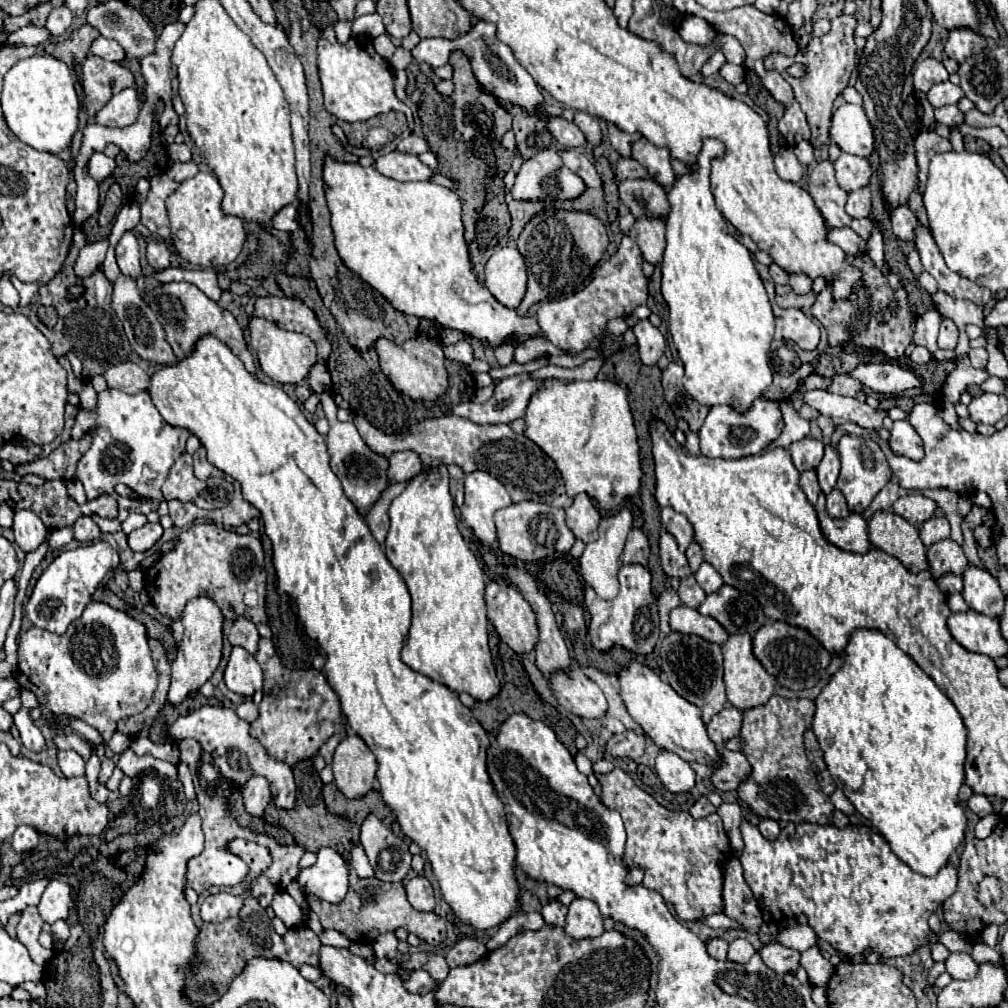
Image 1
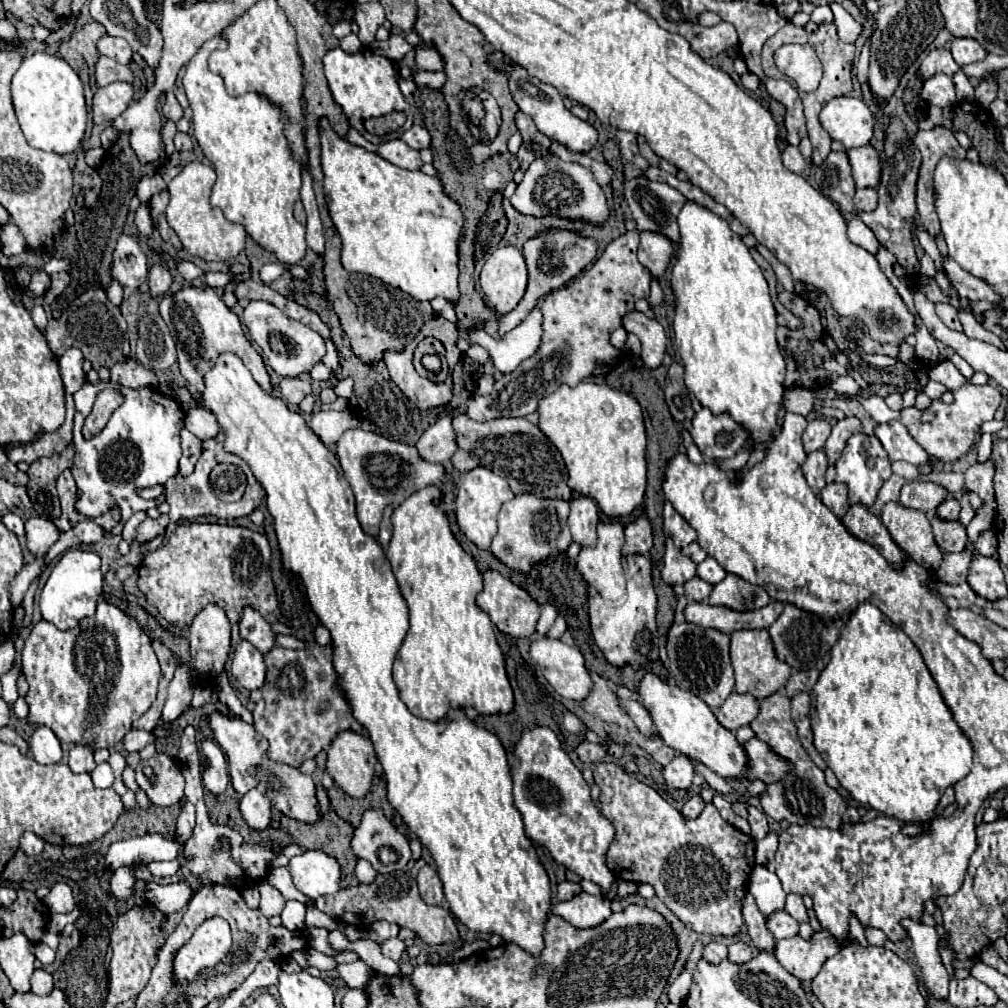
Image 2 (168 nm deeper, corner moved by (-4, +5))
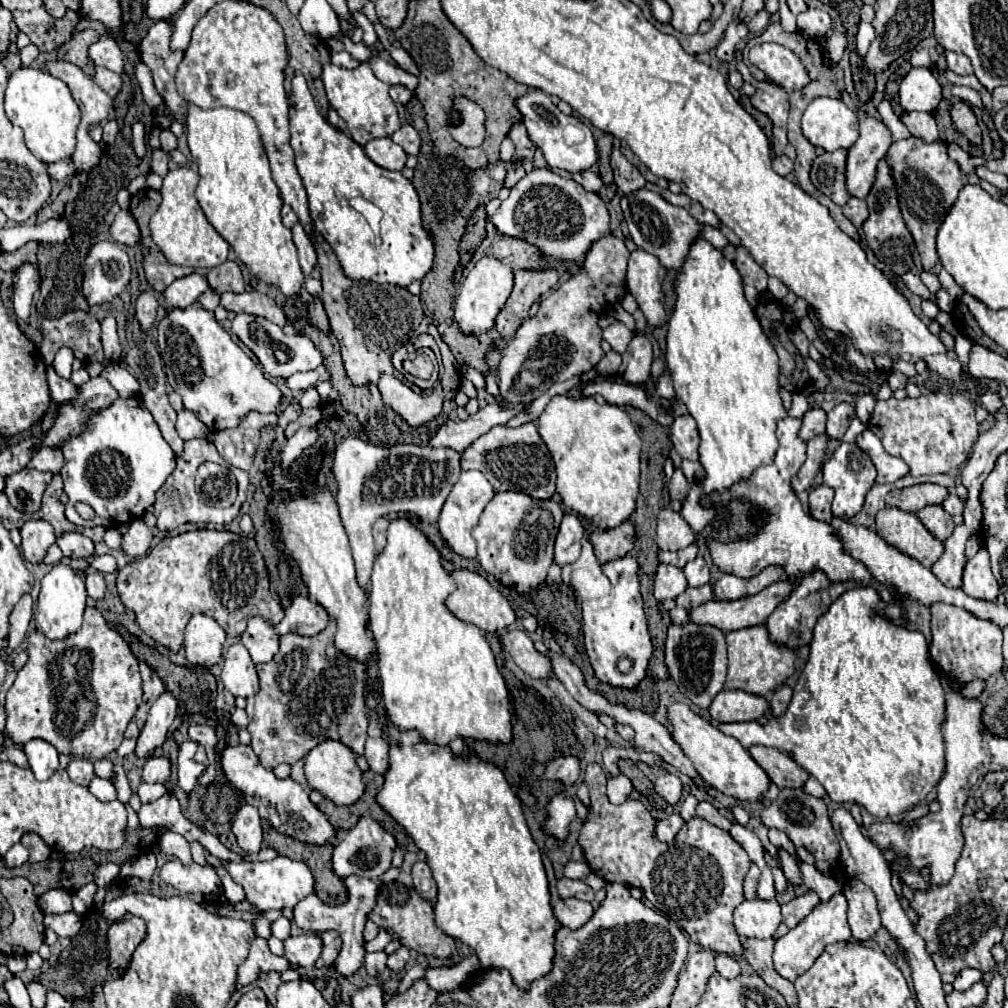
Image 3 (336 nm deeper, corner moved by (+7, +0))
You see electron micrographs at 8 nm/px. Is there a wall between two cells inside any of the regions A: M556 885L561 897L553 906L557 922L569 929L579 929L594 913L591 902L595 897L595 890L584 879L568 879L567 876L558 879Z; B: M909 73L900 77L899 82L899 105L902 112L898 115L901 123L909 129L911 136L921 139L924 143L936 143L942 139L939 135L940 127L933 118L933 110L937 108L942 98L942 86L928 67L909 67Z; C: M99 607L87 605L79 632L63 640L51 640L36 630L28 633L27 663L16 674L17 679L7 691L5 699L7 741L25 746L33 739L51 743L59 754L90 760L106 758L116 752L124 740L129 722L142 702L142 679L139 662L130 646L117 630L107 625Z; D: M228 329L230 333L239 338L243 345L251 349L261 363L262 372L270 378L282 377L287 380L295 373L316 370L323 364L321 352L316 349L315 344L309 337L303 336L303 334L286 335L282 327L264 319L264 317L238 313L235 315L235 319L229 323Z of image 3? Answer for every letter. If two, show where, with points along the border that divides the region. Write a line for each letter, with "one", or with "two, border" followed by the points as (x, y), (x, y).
A: two, border (561, 898), (574, 896), (590, 902)
B: two, border (903, 111), (918, 110), (931, 113)
C: one
D: one

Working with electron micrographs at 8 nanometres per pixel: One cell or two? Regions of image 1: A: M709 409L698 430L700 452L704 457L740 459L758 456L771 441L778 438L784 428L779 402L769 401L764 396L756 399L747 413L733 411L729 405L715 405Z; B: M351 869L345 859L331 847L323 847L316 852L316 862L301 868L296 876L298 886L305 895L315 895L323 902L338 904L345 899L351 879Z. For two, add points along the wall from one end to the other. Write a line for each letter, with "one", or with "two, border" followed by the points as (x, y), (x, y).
A: one
B: one

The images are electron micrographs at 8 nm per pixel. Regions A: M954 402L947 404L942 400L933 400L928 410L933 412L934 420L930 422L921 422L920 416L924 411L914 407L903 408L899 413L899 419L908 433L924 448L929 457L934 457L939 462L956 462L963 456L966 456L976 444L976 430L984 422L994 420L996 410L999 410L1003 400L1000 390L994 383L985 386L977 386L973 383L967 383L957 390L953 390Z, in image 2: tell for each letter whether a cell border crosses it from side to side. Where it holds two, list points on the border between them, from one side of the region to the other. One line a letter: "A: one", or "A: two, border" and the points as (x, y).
A: one

